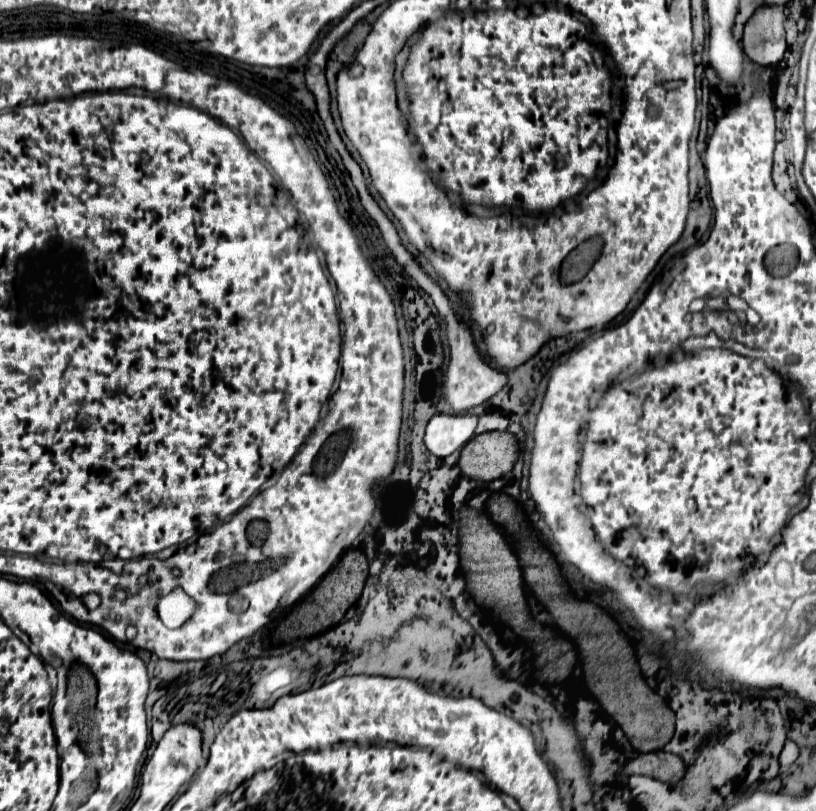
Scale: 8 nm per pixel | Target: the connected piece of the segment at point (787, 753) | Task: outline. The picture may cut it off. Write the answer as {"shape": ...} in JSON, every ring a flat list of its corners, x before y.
{"shape":[[788,740,788,742,786,742,786,746,784,746,784,750,782,750,782,754,780,754,780,766,782,766,782,768,792,766,798,754,800,754,800,750,796,748,796,742]]}

